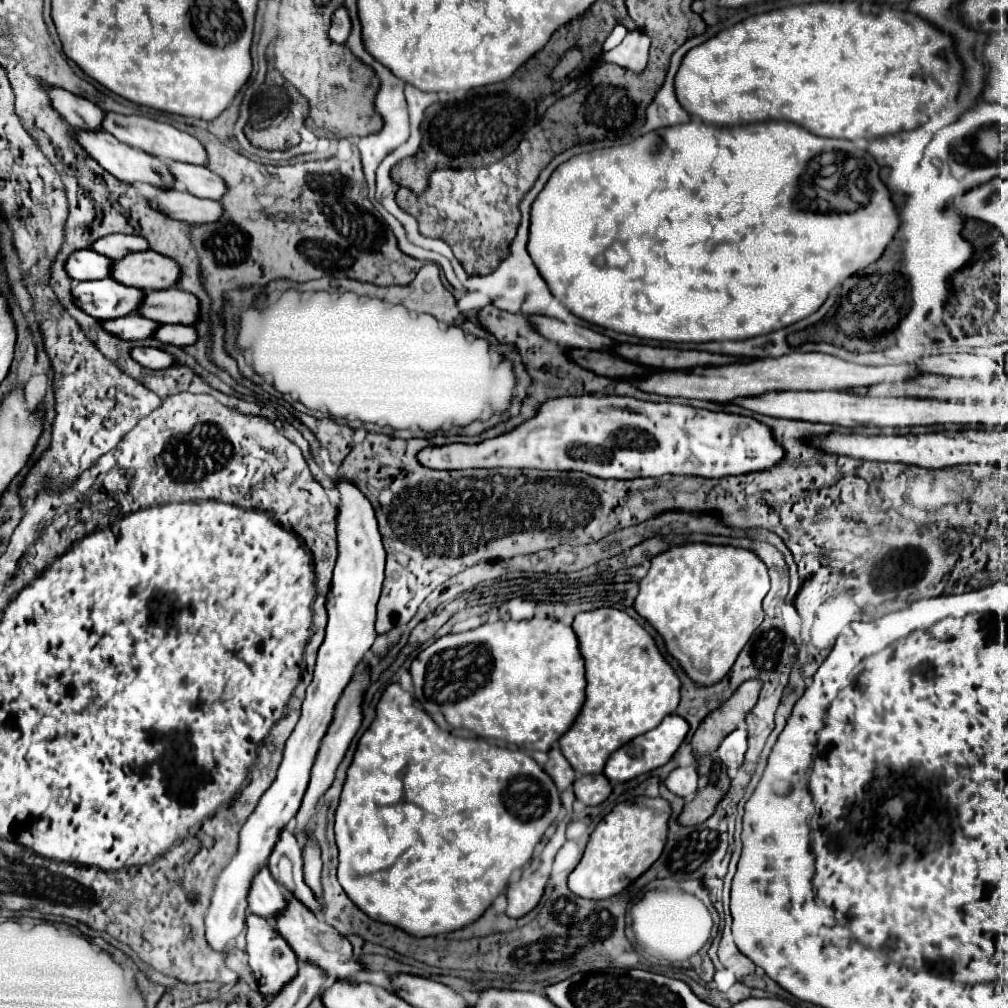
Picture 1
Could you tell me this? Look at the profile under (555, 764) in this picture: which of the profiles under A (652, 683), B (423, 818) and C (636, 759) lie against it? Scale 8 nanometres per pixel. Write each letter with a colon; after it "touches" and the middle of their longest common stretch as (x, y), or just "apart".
A: touches (567, 760)
B: touches (551, 778)
C: apart

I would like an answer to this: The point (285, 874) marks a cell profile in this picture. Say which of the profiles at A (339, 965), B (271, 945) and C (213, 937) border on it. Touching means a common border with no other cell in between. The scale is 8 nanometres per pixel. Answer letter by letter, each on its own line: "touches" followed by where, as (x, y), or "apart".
A: touches (304, 905)
B: apart
C: touches (276, 844)

